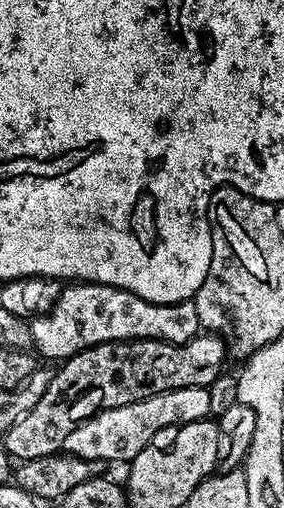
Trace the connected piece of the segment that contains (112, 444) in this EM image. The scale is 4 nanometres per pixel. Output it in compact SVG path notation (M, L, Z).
M204 386L176 388L156 396L148 396L136 404L124 404L120 408L101 410L88 420L84 420L72 432L68 440L61 442L63 451L84 460L100 460L107 464L113 462L129 463L145 446L151 445L161 430L187 426L190 422L201 422L209 415L209 392Z

